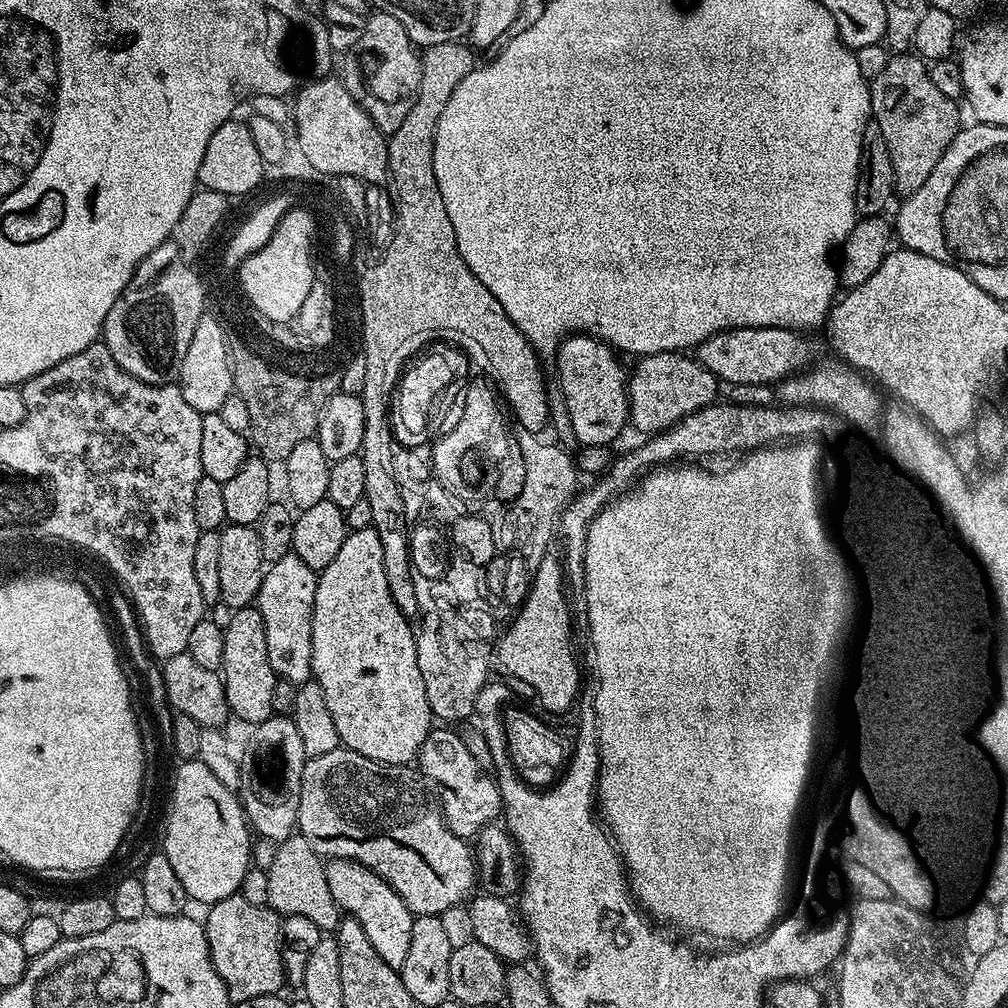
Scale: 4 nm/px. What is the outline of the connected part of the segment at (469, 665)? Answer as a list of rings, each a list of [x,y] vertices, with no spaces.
[[[424,618],[416,632],[418,670],[426,685],[426,698],[437,721],[456,726],[459,720],[471,717],[476,711],[478,694],[485,691],[488,680],[488,663],[494,660],[494,648],[490,645],[459,642],[444,642],[444,636],[430,618]]]

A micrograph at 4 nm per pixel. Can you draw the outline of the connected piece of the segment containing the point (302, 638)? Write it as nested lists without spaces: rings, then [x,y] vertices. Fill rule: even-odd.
[[[289,554],[267,565],[260,593],[256,595],[255,607],[262,614],[262,622],[266,622],[266,650],[270,654],[270,666],[279,679],[297,686],[313,679],[312,615],[317,575],[313,568],[302,562],[302,558]]]

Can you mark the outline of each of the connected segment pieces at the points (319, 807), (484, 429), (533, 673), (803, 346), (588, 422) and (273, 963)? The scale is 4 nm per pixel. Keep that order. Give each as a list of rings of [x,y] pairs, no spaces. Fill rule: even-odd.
[[[343,746],[330,750],[330,754],[322,754],[321,756],[305,759],[304,769],[302,770],[302,794],[298,802],[298,818],[296,819],[299,835],[304,836],[306,842],[310,842],[310,846],[314,846],[314,850],[322,858],[327,858],[328,860],[353,860],[362,866],[366,866],[374,874],[378,874],[400,895],[402,902],[406,902],[406,906],[411,910],[413,917],[440,916],[444,914],[447,908],[452,908],[455,904],[462,903],[461,905],[463,905],[473,895],[474,889],[478,884],[477,864],[469,841],[465,837],[456,836],[451,832],[444,819],[437,797],[435,800],[428,793],[427,787],[429,788],[429,785],[415,767],[407,764],[383,764]]]
[[[479,379],[467,383],[456,426],[435,441],[430,454],[449,482],[456,486],[474,486],[474,496],[511,496],[520,488],[521,467],[512,453],[506,433],[507,417],[502,414],[499,397],[487,379]]]
[[[549,552],[541,558],[529,584],[520,611],[496,646],[499,664],[512,676],[530,686],[545,713],[558,714],[572,708],[581,693],[580,670],[572,646],[574,626],[566,621],[571,607],[564,592],[564,566],[561,557]]]
[[[731,328],[706,338],[695,349],[695,359],[704,364],[717,381],[725,385],[775,385],[789,376],[807,369],[808,344],[799,331],[791,328]]]
[[[577,335],[576,365],[568,376],[568,416],[581,445],[611,445],[623,430],[628,418],[628,377],[626,368],[620,365],[621,357],[612,345],[594,336]]]
[[[238,894],[222,898],[207,912],[208,917],[202,920],[204,933],[214,970],[218,970],[218,978],[222,978],[226,986],[229,1001],[239,1006],[250,998],[277,995],[281,991],[279,988],[286,984],[280,945],[280,913],[267,904],[254,906],[254,902],[246,902],[246,898]]]

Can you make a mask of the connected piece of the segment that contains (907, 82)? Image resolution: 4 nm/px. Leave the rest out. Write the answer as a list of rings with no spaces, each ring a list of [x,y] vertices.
[[[896,54],[888,59],[882,74],[870,81],[872,119],[878,122],[882,138],[886,138],[890,162],[894,162],[896,192],[901,197],[922,190],[962,127],[957,101],[946,98],[934,87],[928,69],[929,65],[915,54]]]

